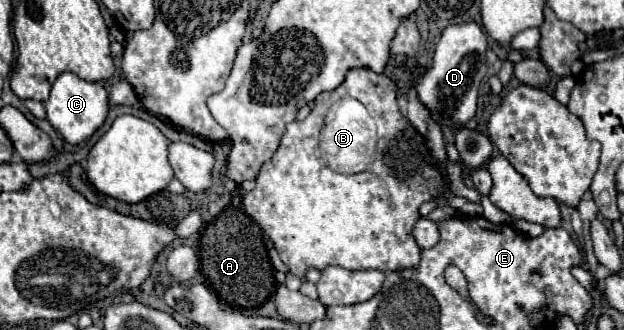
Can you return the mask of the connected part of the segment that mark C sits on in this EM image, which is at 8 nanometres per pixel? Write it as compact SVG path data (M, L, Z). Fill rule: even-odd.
M62 73L52 85L48 101L44 103L50 125L72 145L78 145L100 129L108 115L108 93L102 83L90 83L74 73Z

